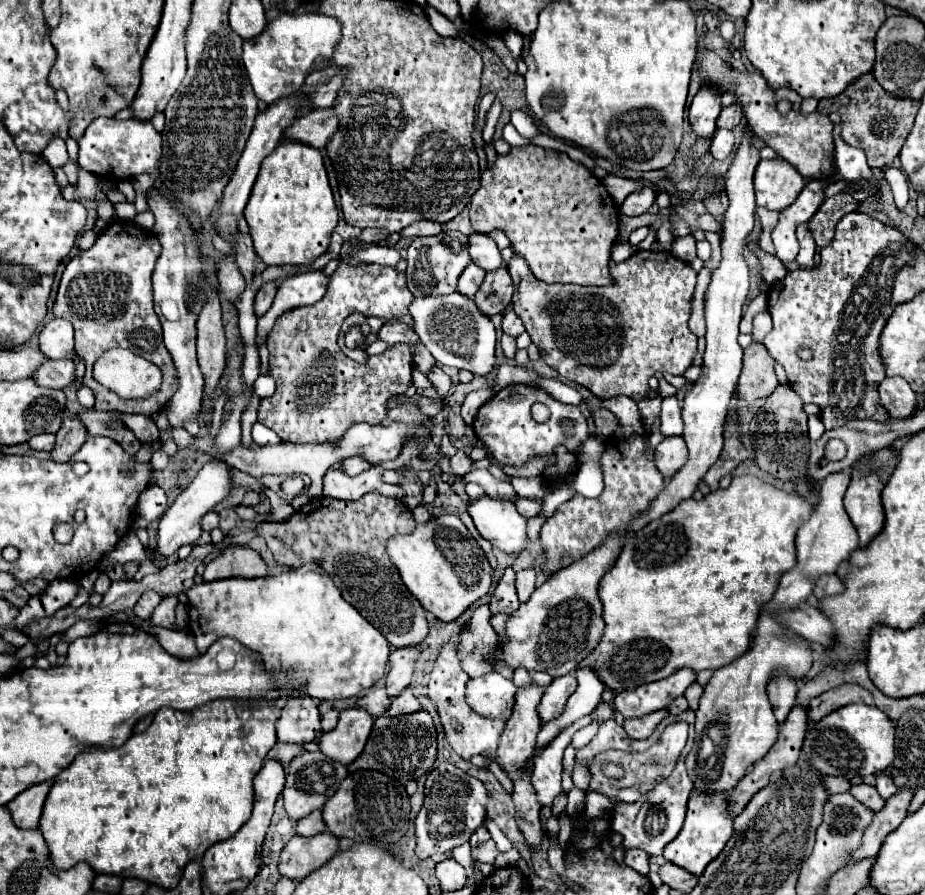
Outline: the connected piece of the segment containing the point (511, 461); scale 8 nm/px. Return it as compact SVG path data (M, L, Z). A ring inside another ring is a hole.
M516 384L512 388L504 388L498 394L494 394L478 410L478 416L472 424L472 428L476 432L476 438L486 446L486 450L492 454L492 458L496 458L498 462L502 462L506 466L516 466L516 468L524 466L532 458L556 456L556 446L560 446L560 444L564 444L570 454L578 454L582 444L586 442L586 438L590 436L586 418L582 416L582 412L578 408L554 400L548 392L544 392L538 386L526 386L526 384ZM536 402L548 406L548 410L550 410L550 418L544 424L538 424L530 414L532 404L536 404ZM562 418L574 420L574 436L570 440L564 438L564 432L560 428Z

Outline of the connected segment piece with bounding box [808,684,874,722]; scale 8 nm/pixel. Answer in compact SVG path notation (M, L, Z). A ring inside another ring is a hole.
M842 684L842 686L836 686L816 698L812 698L808 704L808 710L810 710L808 718L810 718L810 722L816 722L816 720L824 718L826 714L830 714L832 710L838 710L852 702L862 702L862 704L872 706L874 696L870 690L866 690L860 684Z

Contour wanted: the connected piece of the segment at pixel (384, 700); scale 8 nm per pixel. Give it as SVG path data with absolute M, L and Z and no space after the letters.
M376 688L376 690L368 692L366 696L362 696L362 698L356 702L356 706L364 708L364 710L370 712L374 718L378 718L378 716L386 714L390 702L392 702L392 700L386 696L386 690L384 690L384 688Z

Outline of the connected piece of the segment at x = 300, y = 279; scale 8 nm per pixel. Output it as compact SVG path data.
M320 270L286 278L278 288L278 294L274 298L272 308L262 318L258 318L258 338L256 338L256 342L260 344L260 342L266 340L268 332L272 330L274 320L280 314L284 314L292 308L298 308L298 306L316 304L324 296L326 286L328 286L328 276L324 276Z

